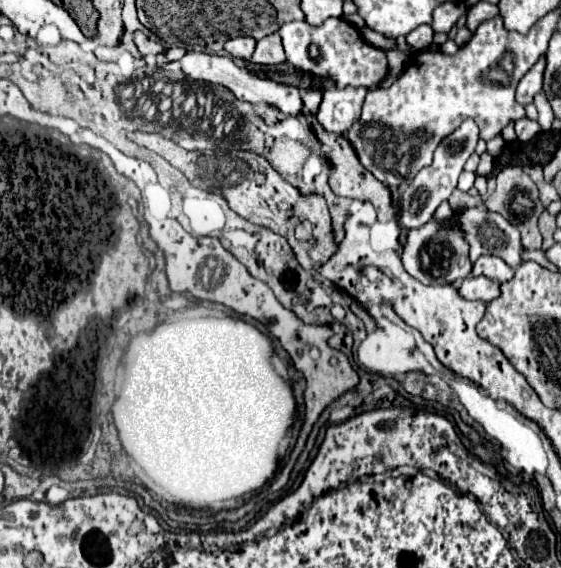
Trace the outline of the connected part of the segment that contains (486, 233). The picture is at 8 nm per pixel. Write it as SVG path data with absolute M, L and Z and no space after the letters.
M477 206L461 214L457 222L465 230L465 238L471 244L473 262L481 254L491 254L503 258L511 268L521 266L523 244L519 230L501 214L489 212L485 206Z

